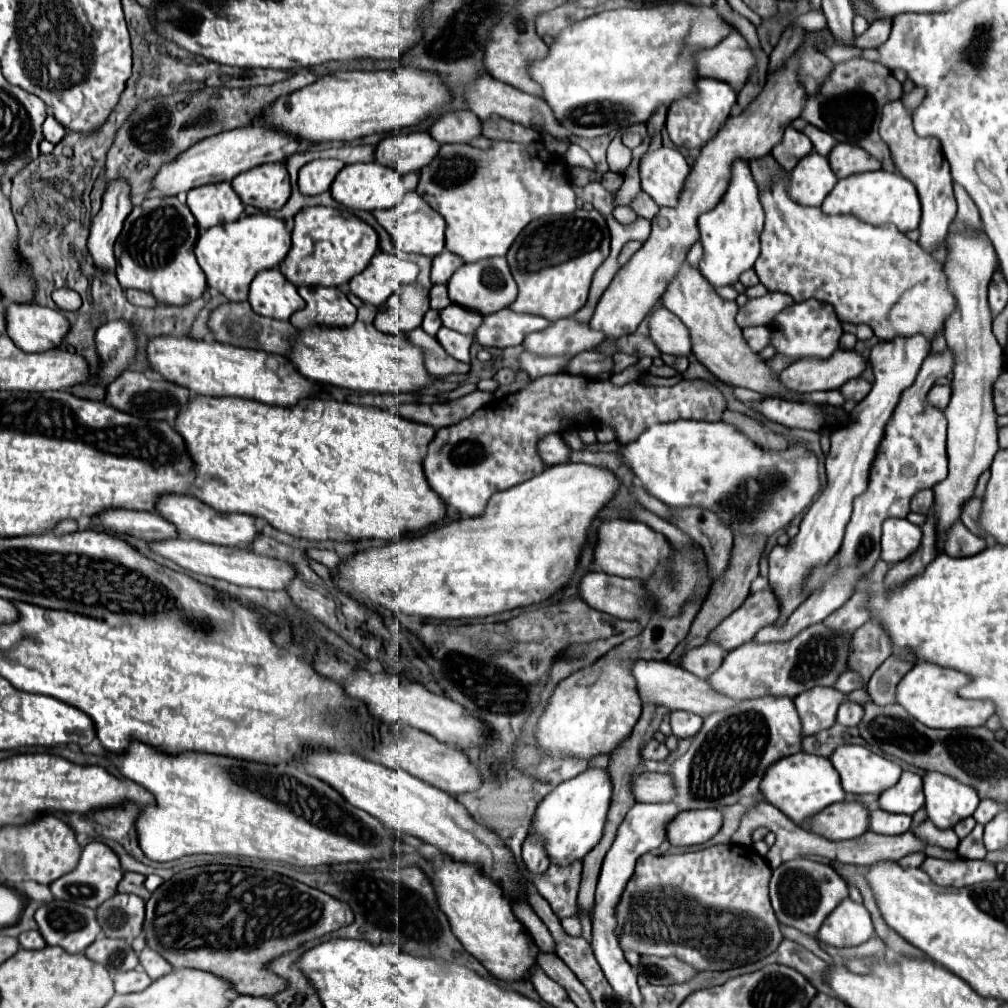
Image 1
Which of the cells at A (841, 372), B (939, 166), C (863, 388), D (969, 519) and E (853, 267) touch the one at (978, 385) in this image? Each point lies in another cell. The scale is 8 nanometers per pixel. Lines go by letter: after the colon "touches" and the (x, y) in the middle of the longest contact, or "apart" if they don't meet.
A: apart
B: touches (945, 242)
C: apart
D: touches (961, 505)
E: touches (948, 291)

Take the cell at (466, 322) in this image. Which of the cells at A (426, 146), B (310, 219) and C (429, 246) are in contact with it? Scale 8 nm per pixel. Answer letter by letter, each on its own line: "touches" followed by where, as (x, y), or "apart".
A: apart
B: apart
C: apart

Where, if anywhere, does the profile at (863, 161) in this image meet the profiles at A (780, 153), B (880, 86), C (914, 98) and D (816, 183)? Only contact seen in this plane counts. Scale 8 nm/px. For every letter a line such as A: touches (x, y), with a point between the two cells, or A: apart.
A: apart
B: touches (865, 150)
C: apart
D: touches (832, 168)

